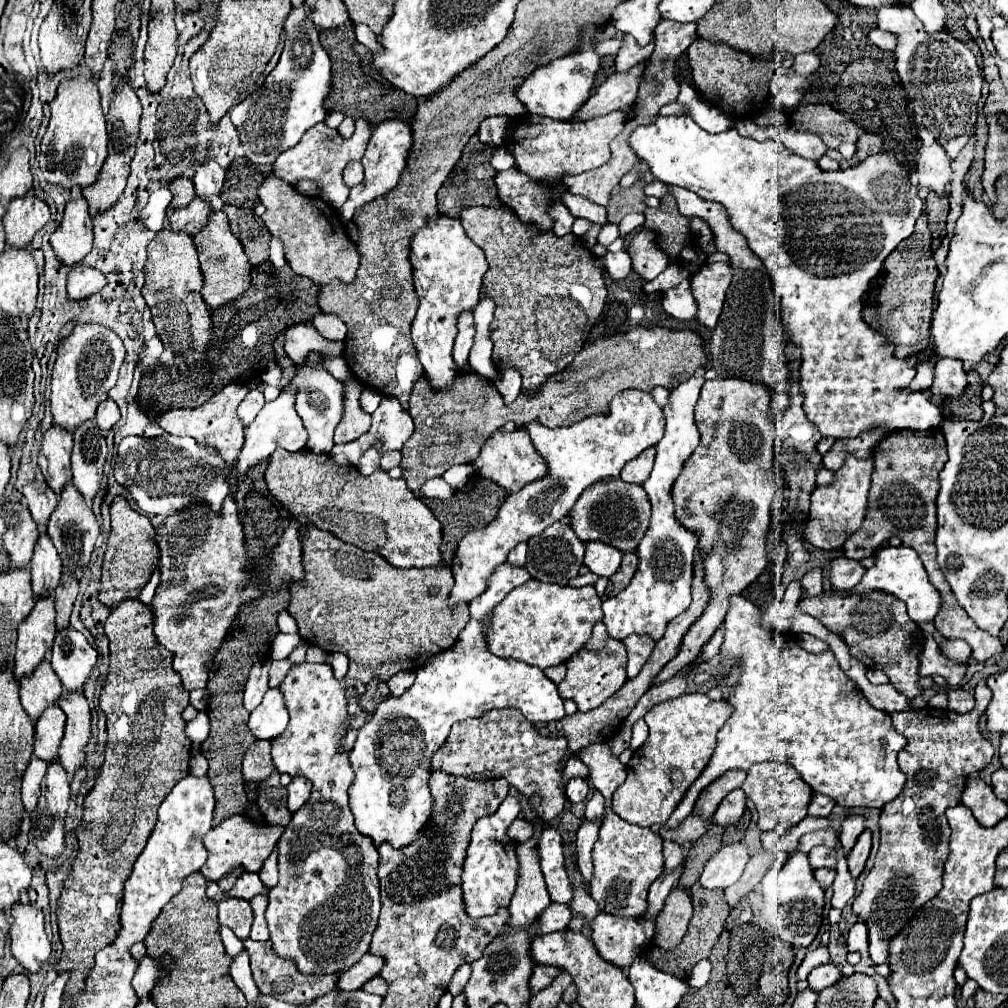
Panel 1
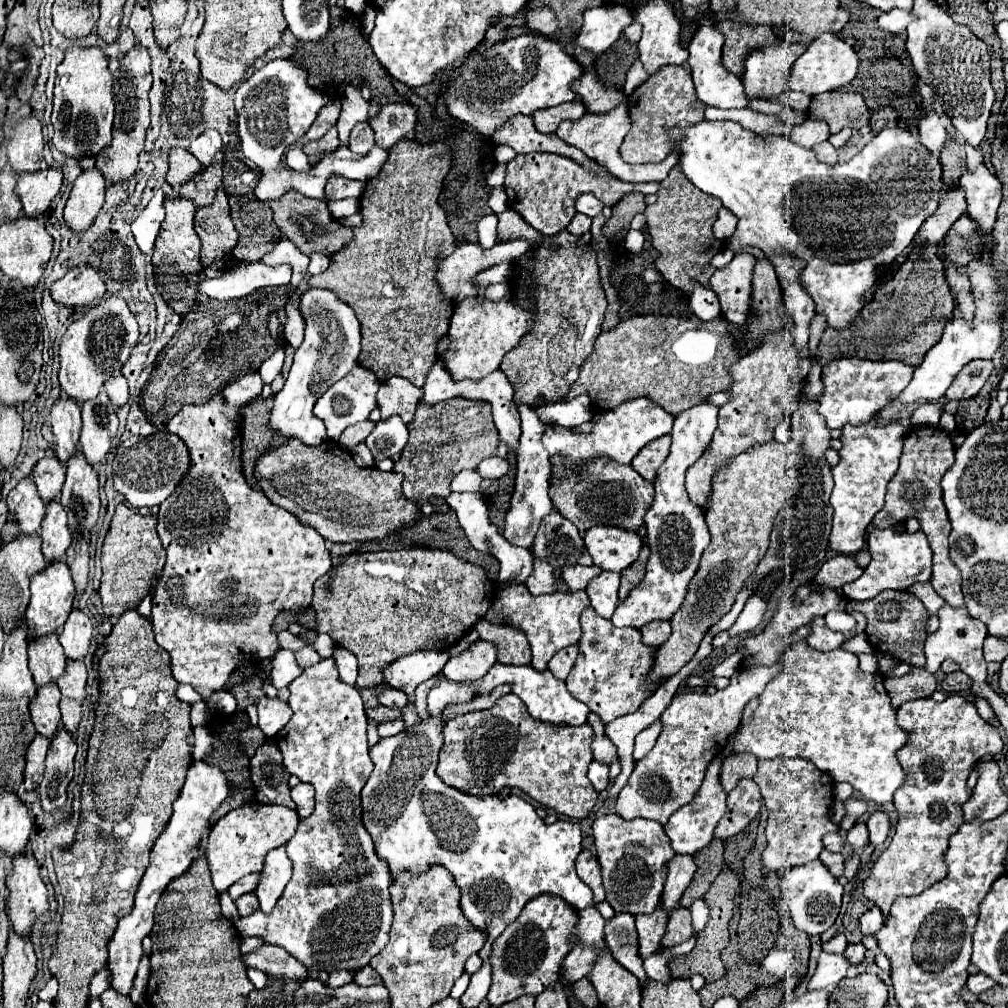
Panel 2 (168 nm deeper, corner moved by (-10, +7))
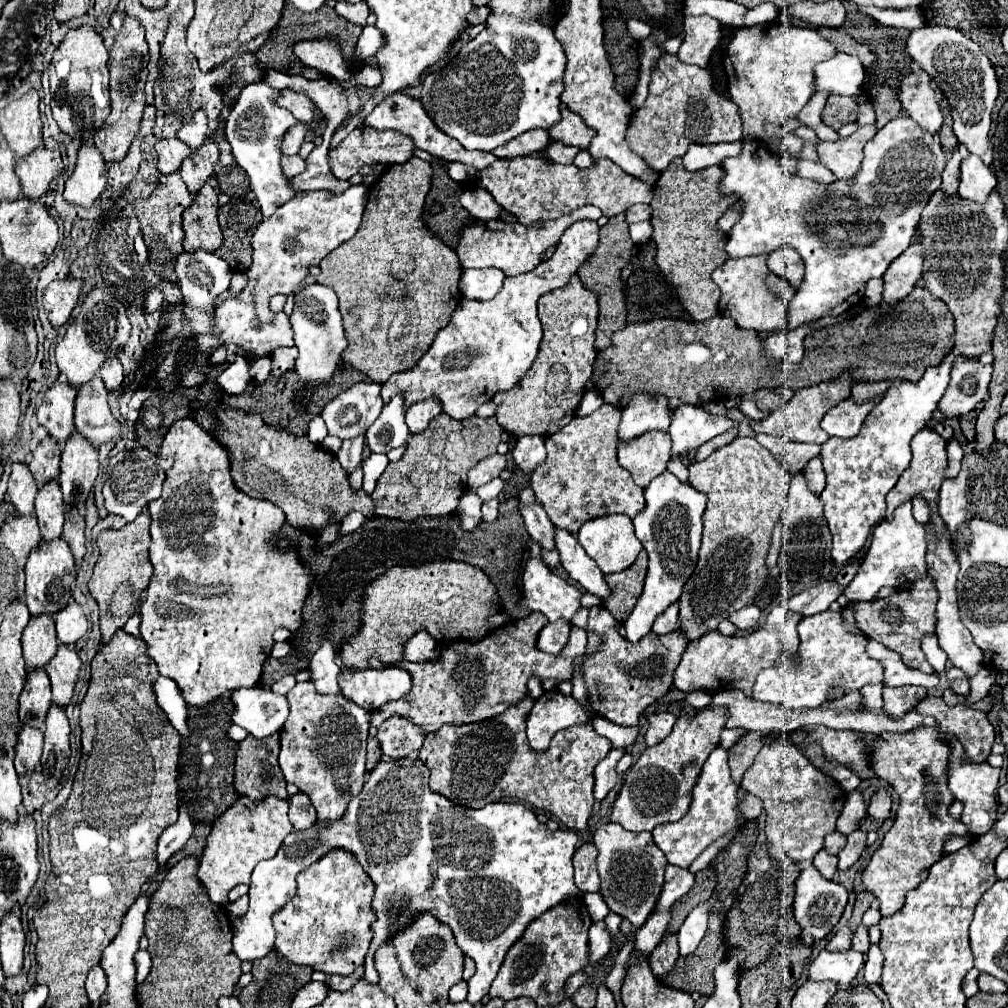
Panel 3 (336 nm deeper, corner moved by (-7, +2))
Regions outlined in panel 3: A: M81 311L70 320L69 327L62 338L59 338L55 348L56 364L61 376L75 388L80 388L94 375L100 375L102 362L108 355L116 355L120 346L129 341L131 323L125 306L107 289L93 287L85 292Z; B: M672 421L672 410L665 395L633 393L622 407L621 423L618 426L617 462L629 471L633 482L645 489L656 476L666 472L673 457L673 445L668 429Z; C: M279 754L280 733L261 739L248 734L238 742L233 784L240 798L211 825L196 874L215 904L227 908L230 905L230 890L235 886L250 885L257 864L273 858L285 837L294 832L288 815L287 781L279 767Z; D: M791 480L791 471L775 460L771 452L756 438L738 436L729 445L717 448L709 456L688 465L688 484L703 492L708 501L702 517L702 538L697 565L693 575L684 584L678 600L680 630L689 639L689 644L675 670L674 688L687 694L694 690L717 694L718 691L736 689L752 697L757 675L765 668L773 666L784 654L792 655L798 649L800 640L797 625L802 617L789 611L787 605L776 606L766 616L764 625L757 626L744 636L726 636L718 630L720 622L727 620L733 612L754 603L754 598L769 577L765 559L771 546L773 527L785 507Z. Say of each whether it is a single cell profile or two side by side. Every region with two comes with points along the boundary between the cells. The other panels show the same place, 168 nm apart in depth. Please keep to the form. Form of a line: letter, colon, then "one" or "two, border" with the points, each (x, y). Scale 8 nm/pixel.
A: one
B: two, border (667, 431), (655, 429), (640, 433), (630, 440), (618, 439)
C: two, border (240, 795), (244, 794), (257, 800), (273, 794), (287, 799)
D: two, border (717, 629), (709, 630), (696, 639), (689, 641)

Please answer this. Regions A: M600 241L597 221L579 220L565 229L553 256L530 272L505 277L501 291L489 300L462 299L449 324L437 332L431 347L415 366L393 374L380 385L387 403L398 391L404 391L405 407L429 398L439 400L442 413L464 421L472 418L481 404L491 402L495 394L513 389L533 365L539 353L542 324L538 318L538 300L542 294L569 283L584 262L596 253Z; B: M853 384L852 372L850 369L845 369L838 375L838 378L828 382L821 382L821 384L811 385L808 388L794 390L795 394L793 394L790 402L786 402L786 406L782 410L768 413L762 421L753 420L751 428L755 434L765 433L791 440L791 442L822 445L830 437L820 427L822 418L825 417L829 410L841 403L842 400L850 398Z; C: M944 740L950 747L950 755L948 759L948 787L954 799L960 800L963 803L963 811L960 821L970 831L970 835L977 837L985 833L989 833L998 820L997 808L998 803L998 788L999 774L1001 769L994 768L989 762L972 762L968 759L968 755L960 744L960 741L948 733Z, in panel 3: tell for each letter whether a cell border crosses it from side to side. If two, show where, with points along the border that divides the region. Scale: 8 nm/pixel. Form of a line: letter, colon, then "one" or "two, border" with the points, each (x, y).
A: one
B: one
C: one

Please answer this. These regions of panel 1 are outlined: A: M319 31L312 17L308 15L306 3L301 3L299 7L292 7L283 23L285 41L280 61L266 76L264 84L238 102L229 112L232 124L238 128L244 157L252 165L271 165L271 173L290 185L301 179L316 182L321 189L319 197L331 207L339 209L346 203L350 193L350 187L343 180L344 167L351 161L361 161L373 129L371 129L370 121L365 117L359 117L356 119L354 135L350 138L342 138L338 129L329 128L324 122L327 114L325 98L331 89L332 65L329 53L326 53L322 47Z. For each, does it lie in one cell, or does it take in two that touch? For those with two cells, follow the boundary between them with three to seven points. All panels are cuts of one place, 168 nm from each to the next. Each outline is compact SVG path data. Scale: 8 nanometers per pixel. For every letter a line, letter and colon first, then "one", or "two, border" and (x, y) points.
A: two, border (323, 121), (318, 121), (294, 145), (283, 150), (272, 165)

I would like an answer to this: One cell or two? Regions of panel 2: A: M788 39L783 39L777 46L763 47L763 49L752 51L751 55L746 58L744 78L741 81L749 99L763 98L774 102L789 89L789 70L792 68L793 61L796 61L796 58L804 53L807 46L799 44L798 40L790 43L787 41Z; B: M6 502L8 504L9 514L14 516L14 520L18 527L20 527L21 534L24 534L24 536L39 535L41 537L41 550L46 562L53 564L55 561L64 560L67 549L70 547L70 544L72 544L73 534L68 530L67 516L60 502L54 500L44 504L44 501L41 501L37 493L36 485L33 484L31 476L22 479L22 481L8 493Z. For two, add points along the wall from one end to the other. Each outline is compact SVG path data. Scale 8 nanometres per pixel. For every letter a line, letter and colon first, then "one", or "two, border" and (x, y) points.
A: one
B: two, border (46, 504), (45, 514), (38, 534)

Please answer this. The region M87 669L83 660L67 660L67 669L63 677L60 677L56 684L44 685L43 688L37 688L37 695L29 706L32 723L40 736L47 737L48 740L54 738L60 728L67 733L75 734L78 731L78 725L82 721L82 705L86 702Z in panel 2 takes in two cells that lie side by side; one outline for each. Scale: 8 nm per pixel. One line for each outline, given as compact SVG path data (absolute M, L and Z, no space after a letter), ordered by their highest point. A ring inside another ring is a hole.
M67 660L67 669L60 677L58 685L61 691L61 719L63 729L67 733L75 734L82 721L82 705L86 702L87 669L83 660Z
M48 684L37 688L37 695L29 706L32 723L40 736L48 740L62 728L61 691L58 685Z

